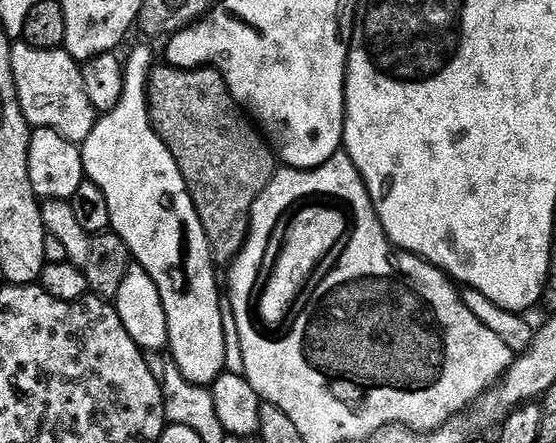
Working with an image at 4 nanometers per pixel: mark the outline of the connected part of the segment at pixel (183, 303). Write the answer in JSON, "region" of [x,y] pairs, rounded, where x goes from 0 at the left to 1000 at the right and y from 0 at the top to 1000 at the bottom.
{"region":[[[245,104],[223,140],[223,196],[212,244],[185,260],[174,273],[162,307],[147,323],[151,388],[156,409],[167,411],[189,436],[201,490],[200,517],[234,560],[239,585],[268,616],[297,691],[304,731],[300,788],[309,790],[308,815],[317,817],[327,849],[353,871],[379,874],[405,842],[403,815],[410,808],[410,763],[403,756],[406,700],[396,693],[396,655],[388,648],[390,603],[381,589],[381,562],[371,542],[363,497],[349,470],[349,451],[335,424],[335,406],[299,334],[281,305],[273,269],[266,262],[266,174],[277,156],[273,113],[266,104]]]}

